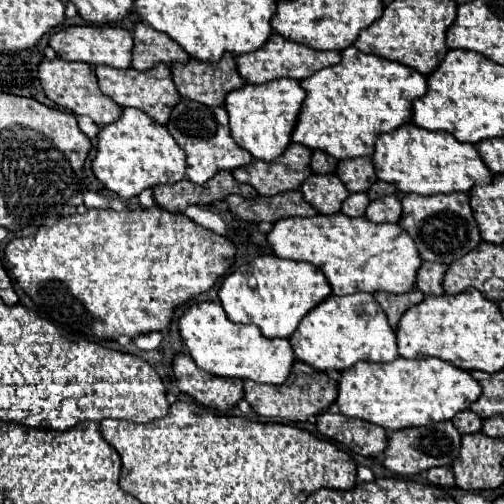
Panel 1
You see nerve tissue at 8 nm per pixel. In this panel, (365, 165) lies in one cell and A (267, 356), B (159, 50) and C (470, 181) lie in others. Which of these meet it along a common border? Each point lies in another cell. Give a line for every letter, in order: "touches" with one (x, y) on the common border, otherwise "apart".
A: apart
B: apart
C: touches (374, 169)

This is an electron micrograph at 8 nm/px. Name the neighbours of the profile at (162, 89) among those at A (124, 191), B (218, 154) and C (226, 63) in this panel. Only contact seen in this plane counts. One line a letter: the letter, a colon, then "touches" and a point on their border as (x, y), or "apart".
A: touches (146, 114)
B: touches (171, 110)
C: touches (174, 82)

